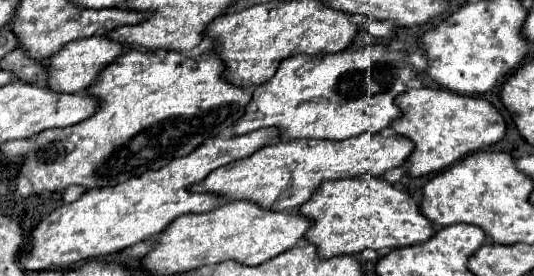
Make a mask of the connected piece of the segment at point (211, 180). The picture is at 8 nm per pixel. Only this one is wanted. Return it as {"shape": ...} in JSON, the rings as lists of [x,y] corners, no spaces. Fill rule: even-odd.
{"shape":[[[361,133],[343,141],[321,141],[321,139],[295,139],[279,141],[275,145],[261,147],[253,155],[233,161],[225,167],[215,169],[201,183],[191,185],[191,191],[213,193],[225,201],[251,199],[259,207],[269,211],[293,211],[303,205],[313,191],[329,179],[349,179],[363,173],[375,177],[383,175],[387,169],[401,167],[405,157],[413,151],[413,143],[401,135],[383,133]]]}

